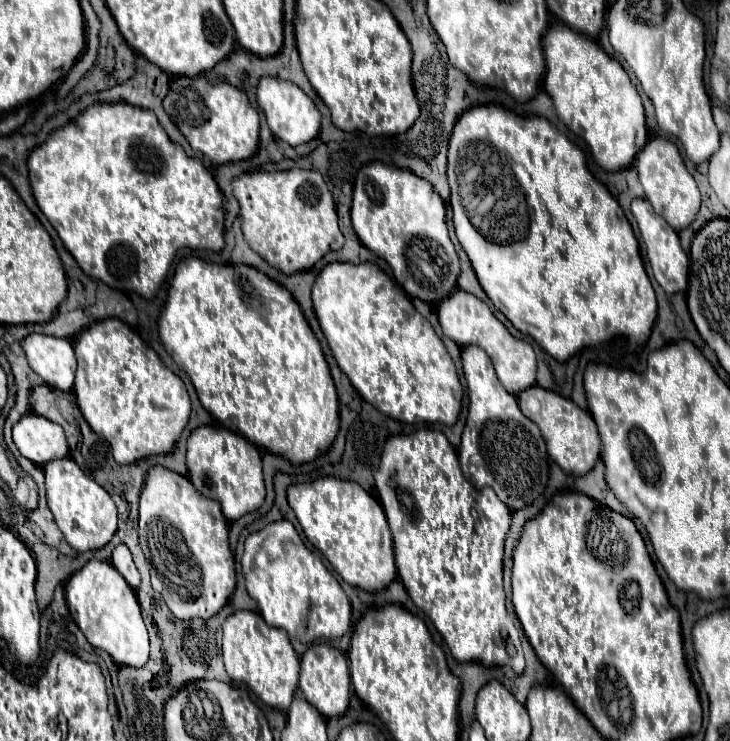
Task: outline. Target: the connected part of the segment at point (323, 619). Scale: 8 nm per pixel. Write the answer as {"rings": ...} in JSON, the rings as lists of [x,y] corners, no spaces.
{"rings":[[[288,520],[272,522],[260,532],[254,532],[244,542],[244,556],[242,556],[242,572],[246,578],[246,590],[248,594],[258,602],[258,610],[262,618],[276,628],[284,628],[290,638],[300,642],[312,642],[318,638],[342,638],[350,630],[352,622],[352,608],[350,602],[340,588],[338,580],[328,572],[328,568],[322,564],[320,556],[310,552],[302,538],[298,536],[296,528]]]}

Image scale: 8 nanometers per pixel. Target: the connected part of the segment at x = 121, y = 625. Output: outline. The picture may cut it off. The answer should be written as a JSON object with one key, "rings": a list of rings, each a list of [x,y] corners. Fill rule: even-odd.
{"rings":[[[90,560],[66,582],[66,602],[78,628],[94,648],[106,650],[120,666],[140,668],[148,660],[148,630],[140,616],[134,590],[112,564]]]}

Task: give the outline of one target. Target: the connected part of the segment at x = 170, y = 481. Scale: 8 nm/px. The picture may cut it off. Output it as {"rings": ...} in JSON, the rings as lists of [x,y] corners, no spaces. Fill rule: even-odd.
{"rings":[[[162,466],[148,470],[140,494],[140,546],[150,566],[152,588],[180,620],[212,618],[236,588],[228,524],[218,502],[204,498],[186,476]]]}

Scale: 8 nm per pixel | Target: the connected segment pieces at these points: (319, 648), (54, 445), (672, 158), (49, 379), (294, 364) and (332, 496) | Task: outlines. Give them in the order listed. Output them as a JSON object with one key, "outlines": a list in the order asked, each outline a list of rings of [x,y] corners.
{"outlines":[[[[328,644],[310,646],[300,660],[300,690],[324,718],[342,716],[348,710],[350,700],[350,676],[344,654]]],[[[26,414],[14,424],[14,444],[30,462],[44,466],[50,460],[68,456],[68,442],[64,430],[38,414]]],[[[666,138],[650,140],[640,150],[640,154],[634,162],[634,168],[638,170],[638,176],[646,190],[648,202],[654,206],[654,210],[658,210],[658,214],[662,214],[666,218],[666,222],[670,222],[670,226],[674,226],[674,230],[682,230],[682,228],[690,226],[690,222],[694,222],[694,218],[700,210],[700,190],[692,178],[692,174],[686,170],[682,156],[674,142],[670,142]]],[[[30,334],[22,342],[28,364],[32,370],[52,388],[70,390],[74,384],[76,356],[72,342],[66,338],[54,338],[44,334]]],[[[184,258],[178,266],[176,266],[176,272],[174,272],[174,278],[172,278],[169,286],[168,302],[164,306],[164,312],[158,320],[158,334],[160,334],[160,340],[166,348],[166,352],[172,356],[172,360],[190,376],[196,392],[198,392],[198,398],[200,398],[200,404],[228,430],[240,434],[242,438],[246,438],[250,444],[258,446],[258,448],[264,448],[276,456],[282,456],[286,460],[290,460],[292,464],[306,464],[306,462],[312,462],[318,454],[324,454],[336,434],[338,434],[338,394],[336,394],[336,388],[334,388],[334,382],[332,382],[332,376],[330,376],[330,370],[328,370],[328,364],[324,360],[324,354],[322,354],[322,348],[314,336],[314,332],[310,330],[298,302],[292,298],[292,294],[280,286],[278,282],[270,280],[266,274],[258,272],[256,268],[252,266],[244,266],[244,264],[210,264],[210,262],[204,262],[200,258]]],[[[318,478],[310,484],[290,486],[288,504],[306,538],[332,564],[344,582],[366,592],[378,592],[396,578],[392,534],[382,506],[356,482]]]]}

